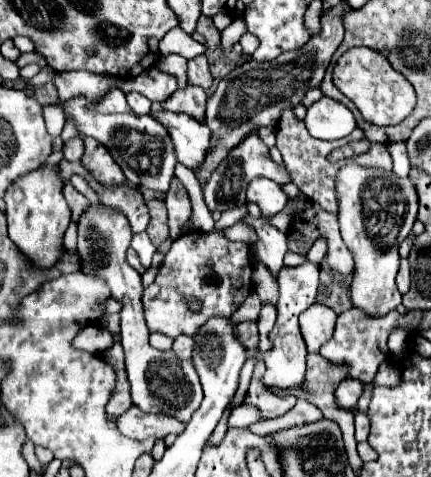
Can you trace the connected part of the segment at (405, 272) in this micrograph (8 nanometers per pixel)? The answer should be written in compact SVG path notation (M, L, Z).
M403 258L401 260L401 268L399 268L399 274L397 274L397 290L401 294L405 294L409 290L409 262Z

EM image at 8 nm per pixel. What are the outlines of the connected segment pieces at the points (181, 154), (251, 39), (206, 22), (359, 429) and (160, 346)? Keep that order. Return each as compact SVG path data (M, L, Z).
M161 110L153 116L161 124L165 124L165 128L169 130L169 134L175 142L177 160L191 170L201 168L201 164L205 162L205 156L211 148L211 130L205 124L201 124L185 114L173 114L173 112Z
M245 32L243 36L241 36L241 46L243 46L243 54L253 54L255 50L257 50L257 46L259 46L259 40L251 34L251 32Z
M201 16L201 20L197 22L197 32L207 38L205 48L219 48L221 38L219 38L219 32L217 32L217 28L213 26L213 20L211 20L211 18Z
M355 412L355 438L357 442L365 442L369 436L369 416L363 412Z
M151 332L149 334L149 344L157 350L171 350L171 344L173 344L173 338L165 336L165 334L159 334L159 332Z

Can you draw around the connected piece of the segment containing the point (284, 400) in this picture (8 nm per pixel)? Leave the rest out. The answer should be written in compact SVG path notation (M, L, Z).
M257 378L251 380L251 386L249 386L249 392L243 400L243 404L249 404L249 406L255 406L261 414L261 418L275 418L275 416L281 416L285 414L287 410L291 410L295 406L297 398L295 396L289 396L289 394L273 394L273 392L263 392L263 386L261 382L257 382Z

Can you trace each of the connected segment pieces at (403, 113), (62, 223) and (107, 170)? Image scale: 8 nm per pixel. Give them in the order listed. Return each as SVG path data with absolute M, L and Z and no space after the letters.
M353 48L345 52L333 70L335 86L359 108L361 116L375 126L393 126L401 124L415 108L413 86L391 68L385 56L369 48Z
M43 166L19 176L5 192L9 238L37 268L51 268L63 252L63 234L71 222L71 208L63 196L63 186L59 166Z
M85 138L85 154L83 154L83 164L87 166L87 170L101 182L101 184L109 184L109 186L119 186L125 176L121 172L121 168L117 168L117 162L113 160L113 156L107 152L105 146L101 146L99 140L93 138Z

